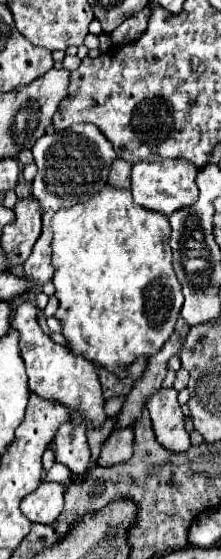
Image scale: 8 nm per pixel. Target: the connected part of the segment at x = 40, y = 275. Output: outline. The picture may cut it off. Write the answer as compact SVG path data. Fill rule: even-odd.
M74 124L62 132L44 134L36 140L32 154L38 166L38 174L32 182L32 198L38 200L42 208L42 234L34 244L32 254L24 262L24 276L36 286L42 286L54 276L54 264L50 256L50 220L54 212L60 206L68 206L70 200L82 202L98 194L102 186L106 186L110 166L118 156L108 138L94 124Z

